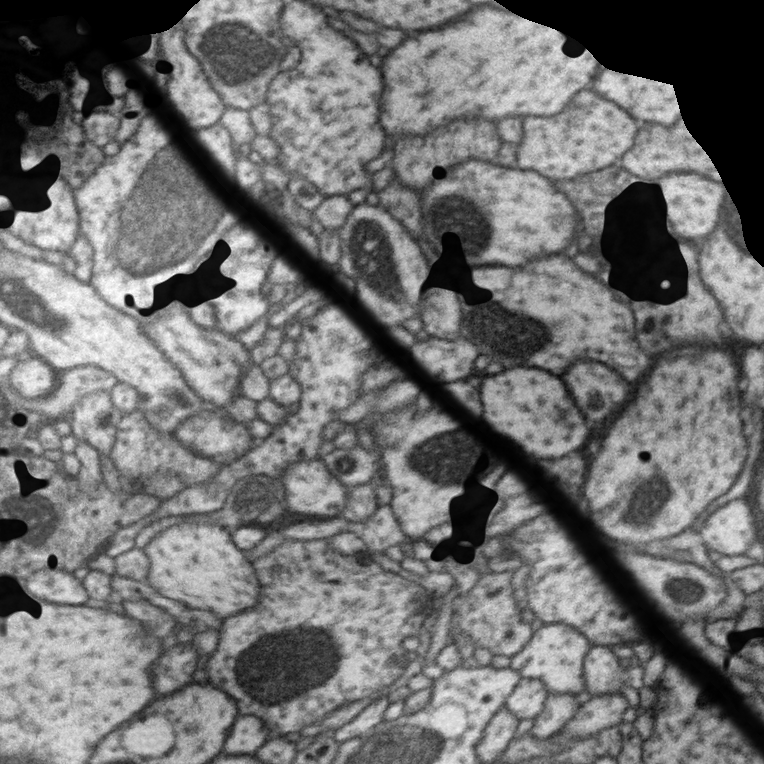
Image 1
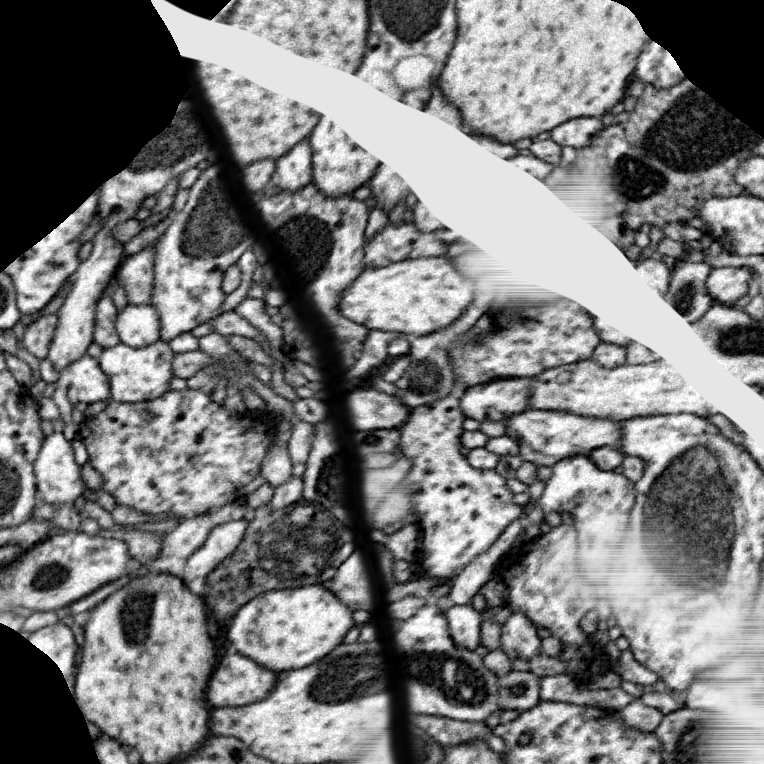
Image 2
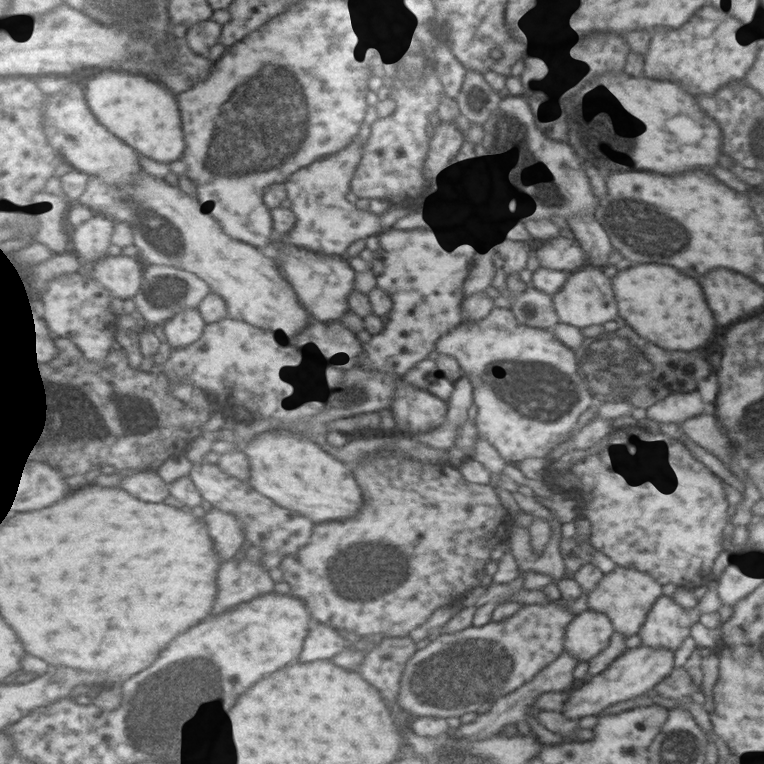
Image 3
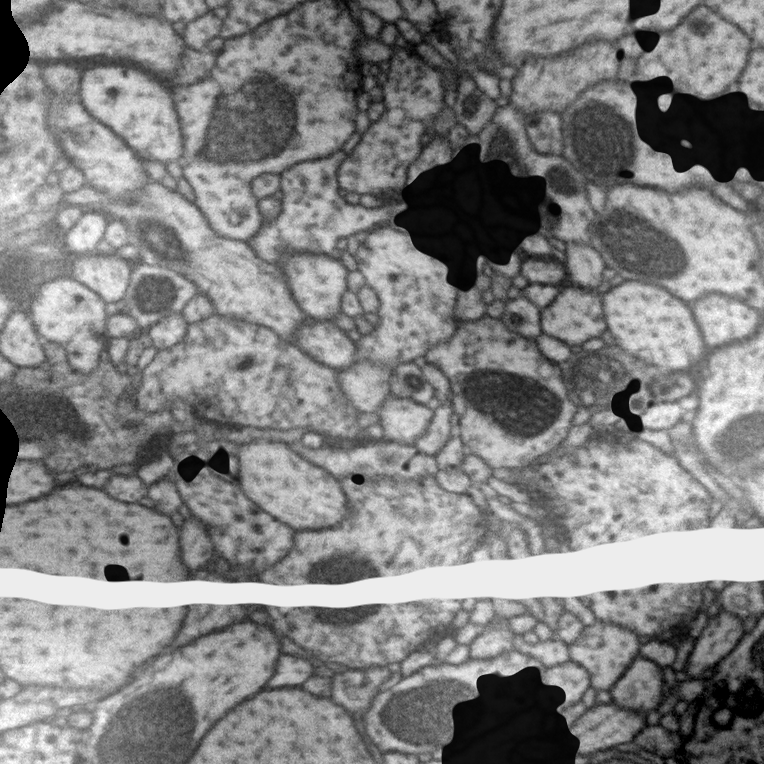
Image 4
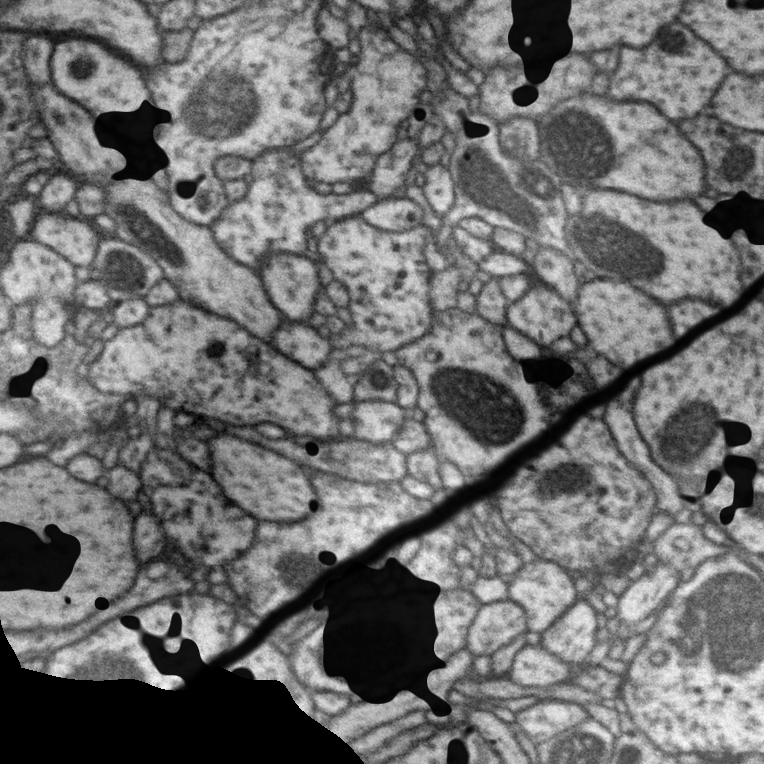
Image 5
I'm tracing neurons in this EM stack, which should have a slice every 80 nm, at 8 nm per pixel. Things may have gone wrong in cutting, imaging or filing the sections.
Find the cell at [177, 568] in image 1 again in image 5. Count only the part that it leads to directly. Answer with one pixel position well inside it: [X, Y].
[272, 489]

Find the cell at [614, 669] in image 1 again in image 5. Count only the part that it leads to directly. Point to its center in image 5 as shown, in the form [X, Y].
[570, 639]

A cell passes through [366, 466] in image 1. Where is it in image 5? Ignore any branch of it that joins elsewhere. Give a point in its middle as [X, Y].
[381, 383]

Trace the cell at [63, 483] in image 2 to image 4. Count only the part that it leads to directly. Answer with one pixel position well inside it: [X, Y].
[721, 633]

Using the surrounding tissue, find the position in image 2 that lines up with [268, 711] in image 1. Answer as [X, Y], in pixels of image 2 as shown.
[284, 210]

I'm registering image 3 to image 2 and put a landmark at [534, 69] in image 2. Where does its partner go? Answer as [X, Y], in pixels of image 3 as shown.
[138, 560]

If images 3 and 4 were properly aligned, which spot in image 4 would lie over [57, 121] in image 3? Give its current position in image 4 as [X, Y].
[50, 110]

